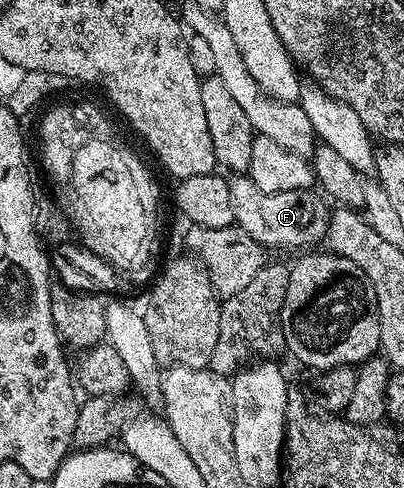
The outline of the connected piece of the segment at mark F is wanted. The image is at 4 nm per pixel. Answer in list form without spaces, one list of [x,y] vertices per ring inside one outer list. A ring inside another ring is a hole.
[[[248,174],[231,175],[228,181],[234,224],[252,234],[252,238],[256,238],[256,242],[263,248],[298,248],[302,244],[321,241],[325,237],[326,227],[330,225],[331,209],[326,208],[327,201],[317,191],[305,188],[280,190],[280,194],[264,194],[264,190],[260,190],[260,186],[256,186],[256,182],[252,182]]]

